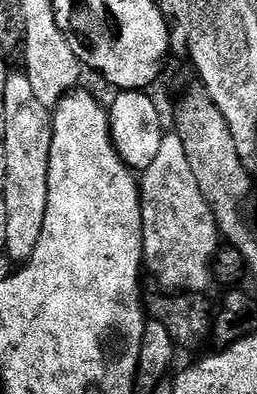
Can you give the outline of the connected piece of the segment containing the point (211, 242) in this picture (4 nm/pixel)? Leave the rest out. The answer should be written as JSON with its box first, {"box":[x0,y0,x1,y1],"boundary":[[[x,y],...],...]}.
{"box":[139,131,221,295],"boundary":[[[173,131],[164,132],[161,147],[157,150],[153,163],[142,170],[139,202],[143,220],[143,264],[146,272],[151,272],[167,288],[164,290],[174,291],[179,295],[206,294],[206,289],[213,285],[215,252],[221,248],[219,228],[209,203],[205,203],[205,195],[201,195],[201,187],[197,187],[197,178],[193,175],[193,167],[189,167],[185,147],[181,147],[181,139]]]}

